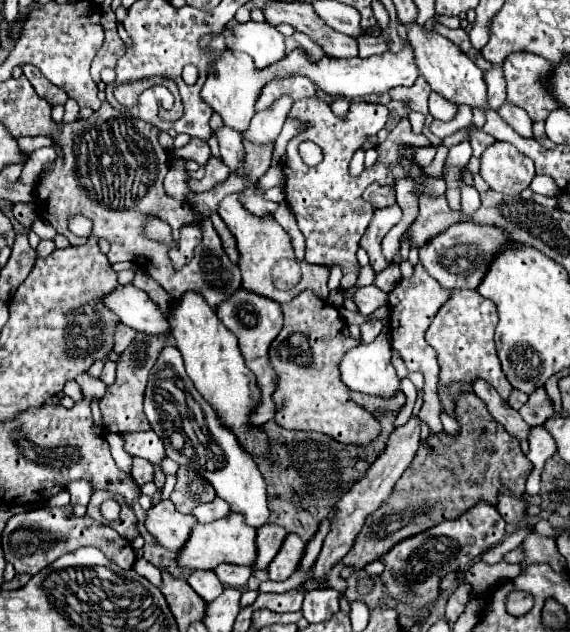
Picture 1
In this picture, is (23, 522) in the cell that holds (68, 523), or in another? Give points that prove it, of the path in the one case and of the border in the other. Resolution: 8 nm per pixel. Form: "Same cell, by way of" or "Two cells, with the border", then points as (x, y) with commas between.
Same cell, by way of (46, 523)

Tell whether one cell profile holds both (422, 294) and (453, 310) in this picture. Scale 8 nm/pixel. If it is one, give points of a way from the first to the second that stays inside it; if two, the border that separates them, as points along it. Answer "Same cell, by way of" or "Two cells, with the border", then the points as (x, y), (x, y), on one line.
Two cells, with the border (427, 341), (425, 334), (428, 332), (436, 313), (442, 308), (442, 305), (446, 304), (446, 301), (450, 300), (452, 290)

